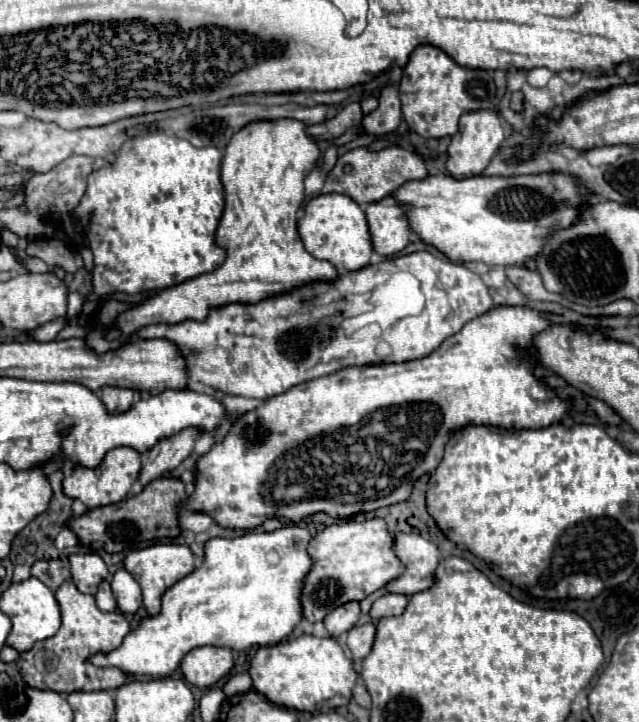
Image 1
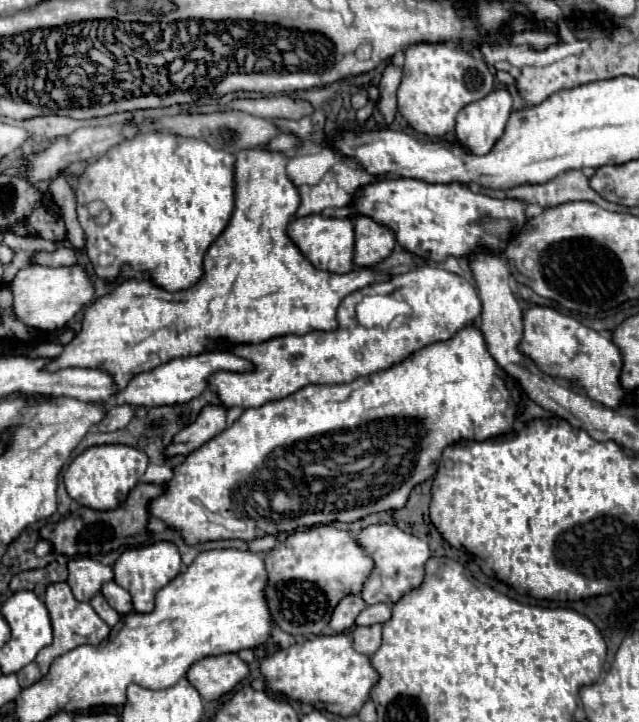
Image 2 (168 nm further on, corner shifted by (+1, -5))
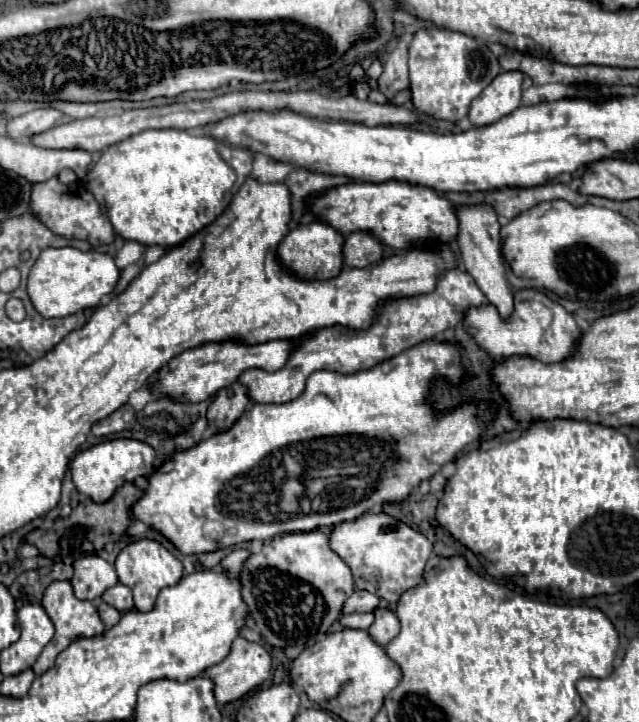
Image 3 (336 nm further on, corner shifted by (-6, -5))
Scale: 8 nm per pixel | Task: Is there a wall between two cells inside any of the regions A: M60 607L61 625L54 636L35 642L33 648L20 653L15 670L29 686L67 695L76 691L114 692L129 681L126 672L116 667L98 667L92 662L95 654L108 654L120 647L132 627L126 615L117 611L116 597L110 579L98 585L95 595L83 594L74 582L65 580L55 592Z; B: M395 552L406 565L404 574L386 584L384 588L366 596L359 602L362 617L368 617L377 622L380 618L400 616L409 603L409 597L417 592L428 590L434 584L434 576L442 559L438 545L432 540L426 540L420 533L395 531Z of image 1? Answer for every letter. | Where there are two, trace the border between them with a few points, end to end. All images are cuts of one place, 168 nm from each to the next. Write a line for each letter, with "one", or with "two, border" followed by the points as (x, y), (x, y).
A: two, border (95, 595), (95, 604), (100, 609), (103, 611), (116, 611)
B: two, border (408, 597), (401, 592), (385, 592), (370, 606), (368, 616)

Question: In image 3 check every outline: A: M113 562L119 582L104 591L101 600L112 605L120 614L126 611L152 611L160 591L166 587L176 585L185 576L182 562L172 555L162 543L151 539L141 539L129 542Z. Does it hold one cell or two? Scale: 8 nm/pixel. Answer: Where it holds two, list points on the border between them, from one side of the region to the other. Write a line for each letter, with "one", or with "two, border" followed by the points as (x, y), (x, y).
A: two, border (119, 582), (122, 582), (131, 591), (133, 607), (135, 609)

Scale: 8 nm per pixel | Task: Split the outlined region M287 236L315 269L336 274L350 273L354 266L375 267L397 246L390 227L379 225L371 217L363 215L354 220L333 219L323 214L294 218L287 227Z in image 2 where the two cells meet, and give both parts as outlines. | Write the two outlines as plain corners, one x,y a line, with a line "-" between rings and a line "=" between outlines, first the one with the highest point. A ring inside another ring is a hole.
323,214
294,218
287,227
287,236
307,261
319,271
345,274
350,273
354,268
354,229
351,218
333,219
=
360,215
353,220
353,229
354,266
375,267
397,246
397,240
390,227
375,223
371,217

